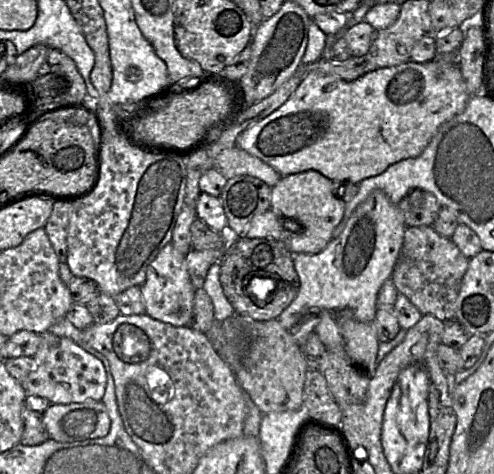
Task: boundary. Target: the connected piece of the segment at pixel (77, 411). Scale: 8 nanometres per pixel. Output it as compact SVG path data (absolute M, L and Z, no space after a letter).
M101 400L51 404L42 415L49 439L72 443L101 438L108 434L111 420Z

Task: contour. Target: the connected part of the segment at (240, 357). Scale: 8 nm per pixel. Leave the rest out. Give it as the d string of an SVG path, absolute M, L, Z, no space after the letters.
M246 316L224 321L214 321L205 333L219 356L234 372L240 387L250 396L263 414L303 408L303 391L306 371L309 369L302 349L292 334L282 327L277 319L258 321Z

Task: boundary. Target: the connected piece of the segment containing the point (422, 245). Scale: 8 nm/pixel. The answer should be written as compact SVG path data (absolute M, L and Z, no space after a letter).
M432 226L407 227L390 279L398 293L406 296L422 315L430 314L442 321L455 319L456 300L468 262L451 238L440 236Z

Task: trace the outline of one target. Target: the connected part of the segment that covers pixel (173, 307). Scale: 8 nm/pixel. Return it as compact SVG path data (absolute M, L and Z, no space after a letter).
M169 242L150 263L145 282L140 287L145 302L145 313L174 326L188 326L192 320L196 289L186 267L186 256Z

